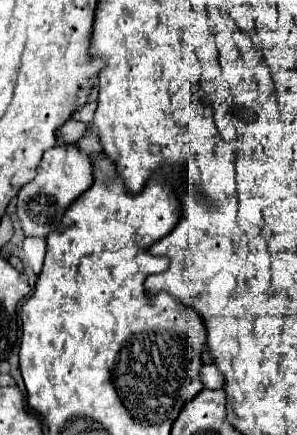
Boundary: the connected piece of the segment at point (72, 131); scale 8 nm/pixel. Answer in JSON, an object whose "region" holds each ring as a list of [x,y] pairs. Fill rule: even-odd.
{"region":[[[68,120],[58,128],[58,144],[76,144],[78,138],[86,132],[86,124],[84,122],[76,122],[76,120]]]}

